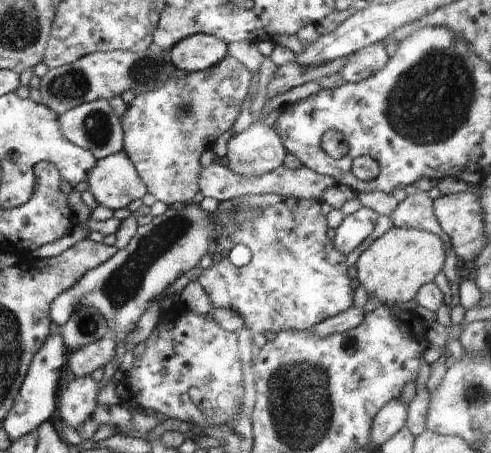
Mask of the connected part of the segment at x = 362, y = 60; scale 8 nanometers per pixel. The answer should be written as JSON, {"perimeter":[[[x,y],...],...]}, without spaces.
{"perimeter":[[[376,42],[351,54],[341,74],[346,82],[356,83],[384,69],[388,60],[384,45]]]}

